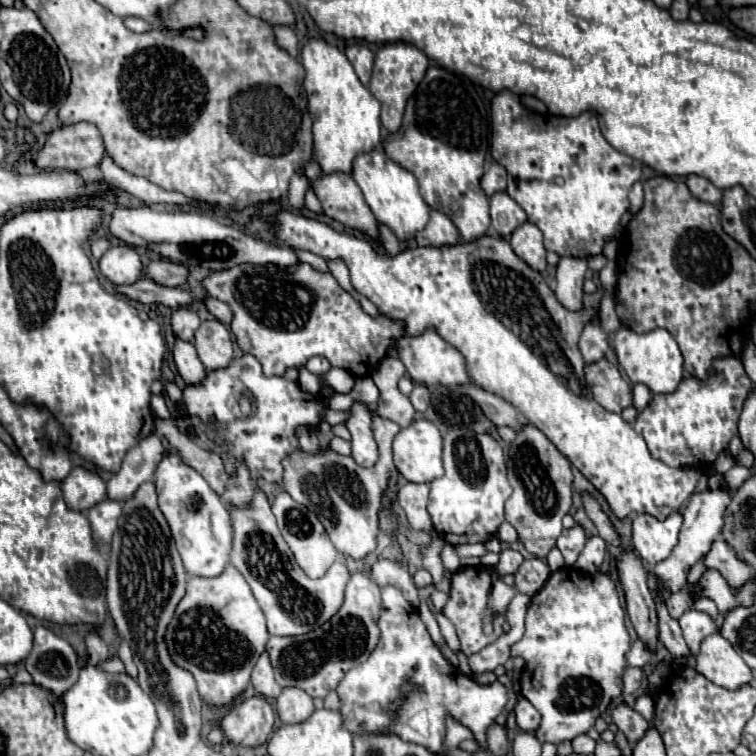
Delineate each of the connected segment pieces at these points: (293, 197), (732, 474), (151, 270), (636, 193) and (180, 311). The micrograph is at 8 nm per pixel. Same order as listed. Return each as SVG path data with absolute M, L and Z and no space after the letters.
M297 172L293 178L291 178L291 184L289 184L289 202L295 210L303 210L305 208L305 192L309 188L309 182L307 178L303 176L303 172Z
M735 464L735 466L725 474L725 480L727 480L729 490L731 490L731 492L735 492L735 488L737 488L737 486L741 486L749 476L751 476L751 468L741 466L741 464Z
M157 258L157 260L149 262L147 276L163 286L183 286L183 284L187 284L189 270L183 264L171 262L167 258Z
M637 182L637 184L629 190L629 202L631 202L629 212L631 212L631 214L637 214L637 212L641 210L641 206L643 206L643 186L641 186L641 182Z
M177 308L171 316L173 334L185 342L193 342L193 334L199 328L201 320L191 308Z

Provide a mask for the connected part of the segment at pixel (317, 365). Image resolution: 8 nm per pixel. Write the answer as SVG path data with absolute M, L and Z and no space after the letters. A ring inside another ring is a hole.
M315 356L315 358L311 358L307 364L305 364L305 368L309 370L309 372L313 372L313 374L325 374L327 372L327 360L325 358L321 358L321 356Z

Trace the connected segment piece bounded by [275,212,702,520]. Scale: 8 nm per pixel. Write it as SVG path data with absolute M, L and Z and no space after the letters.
M279 212L275 224L277 236L287 246L311 250L321 258L343 258L351 270L353 288L367 296L379 308L379 312L405 320L407 334L421 334L427 326L433 326L441 338L457 346L457 350L465 354L473 382L505 398L529 422L533 422L603 494L615 518L623 520L635 514L649 514L657 520L665 520L669 514L679 512L695 492L702 475L699 470L673 468L663 460L653 458L643 436L637 434L629 422L595 402L591 386L585 380L585 366L577 348L579 334L593 318L593 310L581 310L581 314L565 310L557 302L553 290L545 284L543 276L517 258L507 240L499 236L481 236L471 244L445 246L445 250L433 250L431 246L405 248L391 258L383 250L377 250L373 242L335 232L315 218Z

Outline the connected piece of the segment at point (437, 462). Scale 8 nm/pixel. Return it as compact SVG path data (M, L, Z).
M415 420L411 426L399 430L399 434L393 440L393 460L401 476L405 476L409 482L433 482L435 478L443 476L443 438L439 428L429 420Z

